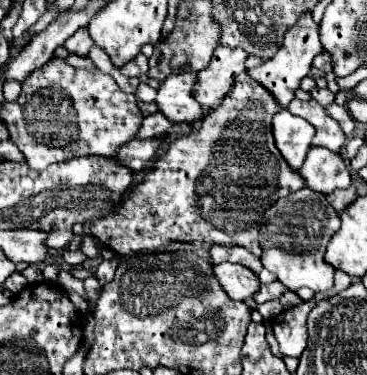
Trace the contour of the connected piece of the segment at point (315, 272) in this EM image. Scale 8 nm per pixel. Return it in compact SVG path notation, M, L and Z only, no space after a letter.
M304 187L286 199L278 199L264 215L264 223L260 227L260 239L264 235L280 235L288 239L286 247L268 247L262 253L262 265L272 271L280 283L284 283L290 291L298 291L300 287L310 287L312 291L328 291L334 285L336 269L324 261L326 245L332 235L340 229L340 211L336 211L324 193L312 191Z

